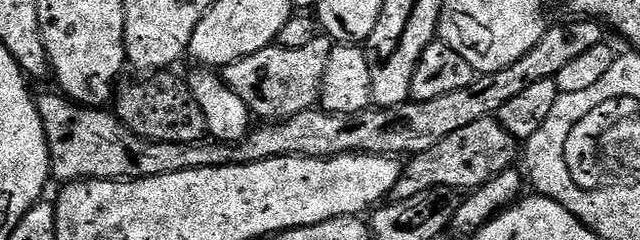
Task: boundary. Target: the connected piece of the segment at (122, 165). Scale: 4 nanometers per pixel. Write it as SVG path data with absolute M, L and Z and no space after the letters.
M584 17L570 18L570 23L556 23L554 22L543 33L543 37L539 41L539 45L535 45L535 49L531 49L527 53L523 53L523 57L519 57L519 61L515 61L511 65L507 65L507 69L499 69L495 73L487 73L486 75L478 74L471 85L467 85L467 89L459 89L455 93L447 93L447 97L435 97L435 101L423 101L422 103L408 102L401 103L397 107L373 107L366 109L359 113L331 113L324 109L314 109L312 111L304 111L299 113L291 119L282 119L280 121L265 121L260 125L254 126L249 134L239 143L218 143L216 141L202 141L199 143L160 143L159 141L151 141L139 137L133 132L126 123L122 123L117 118L116 114L109 109L98 109L96 107L83 107L79 103L73 102L72 99L66 97L64 94L56 93L57 95L40 95L36 96L37 108L41 114L41 120L45 126L45 136L49 142L49 170L54 180L58 179L58 184L64 185L66 183L76 183L78 179L115 179L118 181L128 181L130 179L146 179L147 177L155 177L156 175L170 175L171 173L179 173L180 171L194 171L200 167L230 167L233 163L258 163L259 161L267 161L274 159L280 155L302 155L308 159L330 159L331 157L339 157L340 155L387 155L390 157L412 157L423 153L427 149L431 149L431 145L439 145L439 141L443 141L443 137L448 137L451 133L456 133L458 129L463 129L463 125L471 125L471 121L479 121L488 115L496 116L499 109L503 109L503 105L507 105L507 101L511 101L511 97L516 97L519 93L524 93L530 85L535 85L535 81L543 81L544 79L556 79L557 74L561 72L567 65L567 61L575 61L575 57L580 57L582 53L587 53L587 49L595 49L595 45L606 42L607 34L606 28L598 23L596 19L586 19Z

